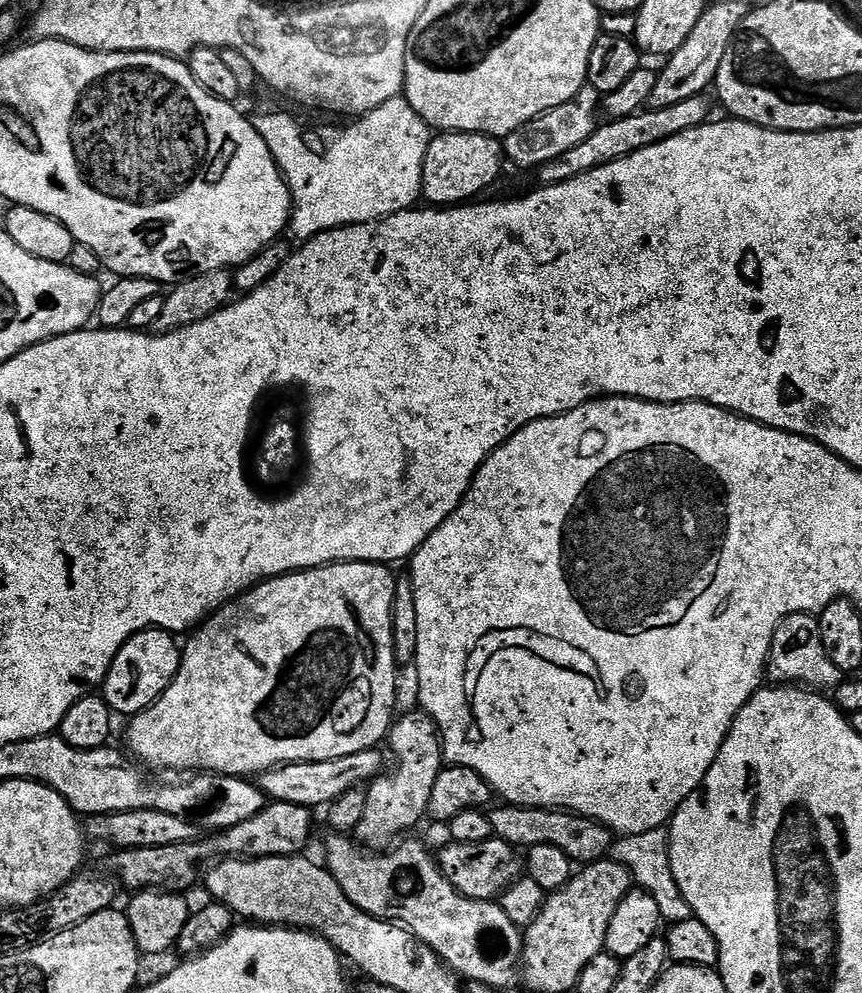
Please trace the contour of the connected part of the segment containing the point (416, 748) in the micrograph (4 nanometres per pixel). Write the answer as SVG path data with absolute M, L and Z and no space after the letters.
M415 710L416 712L408 712L404 717L397 719L395 723L393 723L387 737L386 737L386 745L388 744L387 751L390 753L392 751L392 756L396 759L396 765L389 767L387 771L383 774L376 777L375 780L371 781L367 785L366 788L366 811L362 814L362 822L359 826L356 827L356 831L354 833L355 839L359 841L363 847L369 850L388 850L393 847L401 838L407 837L409 835L408 832L411 828L416 828L420 823L425 823L428 807L430 806L430 790L434 790L434 782L438 779L438 774L440 773L442 767L442 741L440 739L440 725L436 723L435 720L432 719L431 716L428 715L427 712L423 710Z

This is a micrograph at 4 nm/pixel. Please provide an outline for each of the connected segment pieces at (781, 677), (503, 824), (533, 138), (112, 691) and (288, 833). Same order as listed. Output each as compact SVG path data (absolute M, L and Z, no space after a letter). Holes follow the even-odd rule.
M810 612L787 616L780 623L768 651L766 676L780 686L803 686L809 690L835 690L846 680L846 673L830 662L822 642L820 621Z
M507 802L493 807L488 812L492 823L492 835L517 850L527 850L534 846L558 846L577 865L596 864L611 853L614 841L612 829L599 824L577 812L565 812L555 808L527 808L521 804ZM496 808L496 809L495 809Z
M584 85L582 90L568 103L545 112L536 120L523 124L518 130L512 131L503 139L504 152L507 161L525 172L540 167L547 161L558 158L559 155L572 150L593 133L598 123L596 114L600 112L602 94L593 87Z
M148 628L145 632L135 632L118 650L110 670L102 685L102 695L112 707L113 713L131 718L145 712L160 695L170 687L172 679L180 669L181 645L176 645L177 637L162 628Z
M268 802L264 809L238 826L230 826L211 838L201 838L190 844L158 846L157 848L126 848L115 853L112 864L119 883L131 890L159 890L187 893L192 883L197 883L196 867L203 860L216 858L247 858L257 860L267 856L298 856L305 851L308 835L312 832L313 809L294 806L290 802Z

